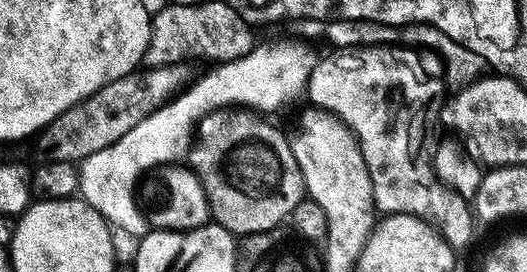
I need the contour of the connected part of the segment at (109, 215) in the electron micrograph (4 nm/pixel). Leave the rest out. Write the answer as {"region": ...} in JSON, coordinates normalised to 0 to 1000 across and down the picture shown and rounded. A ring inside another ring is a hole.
{"region":[[[531,158],[526,173],[480,169],[467,210],[452,210],[435,232],[412,232],[380,294],[359,301],[353,327],[343,331],[332,357],[306,382],[296,404],[287,408],[247,489],[239,489],[224,518],[216,518],[201,548],[186,548],[171,577],[163,577],[150,603],[152,699],[161,746],[184,776],[195,805],[205,809],[214,838],[237,849],[243,864],[271,871],[285,846],[281,794],[268,750],[262,743],[262,676],[283,636],[313,610],[334,607],[342,585],[359,566],[368,540],[368,471],[389,426],[400,423],[419,401],[493,401],[486,393],[531,393],[537,379],[546,379],[552,364],[562,364],[579,346],[584,316],[584,287],[592,265],[592,246],[600,235],[602,206],[592,202],[592,188],[573,162]]]}

